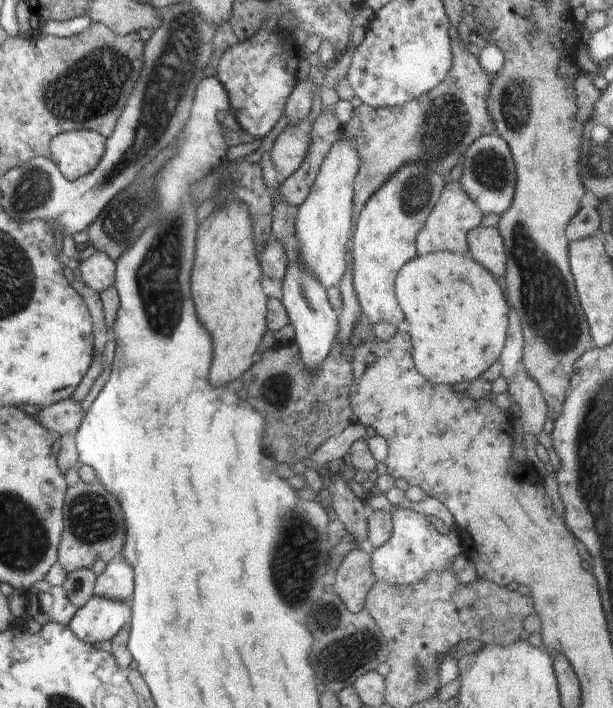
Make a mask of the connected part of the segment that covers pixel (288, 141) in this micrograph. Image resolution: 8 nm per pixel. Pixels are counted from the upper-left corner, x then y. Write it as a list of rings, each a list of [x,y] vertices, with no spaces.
[[[306,124],[288,125],[273,143],[270,156],[282,180],[292,176],[304,162],[310,146],[308,129]]]

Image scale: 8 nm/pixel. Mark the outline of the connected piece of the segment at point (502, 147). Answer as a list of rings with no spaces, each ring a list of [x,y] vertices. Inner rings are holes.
[[[496,132],[485,134],[470,143],[463,155],[462,177],[459,179],[462,190],[482,210],[483,215],[501,216],[510,208],[516,192],[516,169],[508,144]]]

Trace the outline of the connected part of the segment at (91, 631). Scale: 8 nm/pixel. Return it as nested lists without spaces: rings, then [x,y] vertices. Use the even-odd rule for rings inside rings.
[[[93,594],[77,610],[68,626],[79,640],[93,645],[95,642],[111,641],[130,620],[131,604]]]

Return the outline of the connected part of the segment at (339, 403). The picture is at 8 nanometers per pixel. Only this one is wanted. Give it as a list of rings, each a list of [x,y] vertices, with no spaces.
[[[294,342],[274,344],[261,355],[262,358],[242,374],[242,386],[248,392],[250,406],[266,420],[263,452],[277,463],[292,465],[309,459],[327,438],[340,436],[355,421],[350,406],[350,387],[354,380],[352,363],[337,342],[316,374],[304,368]]]

